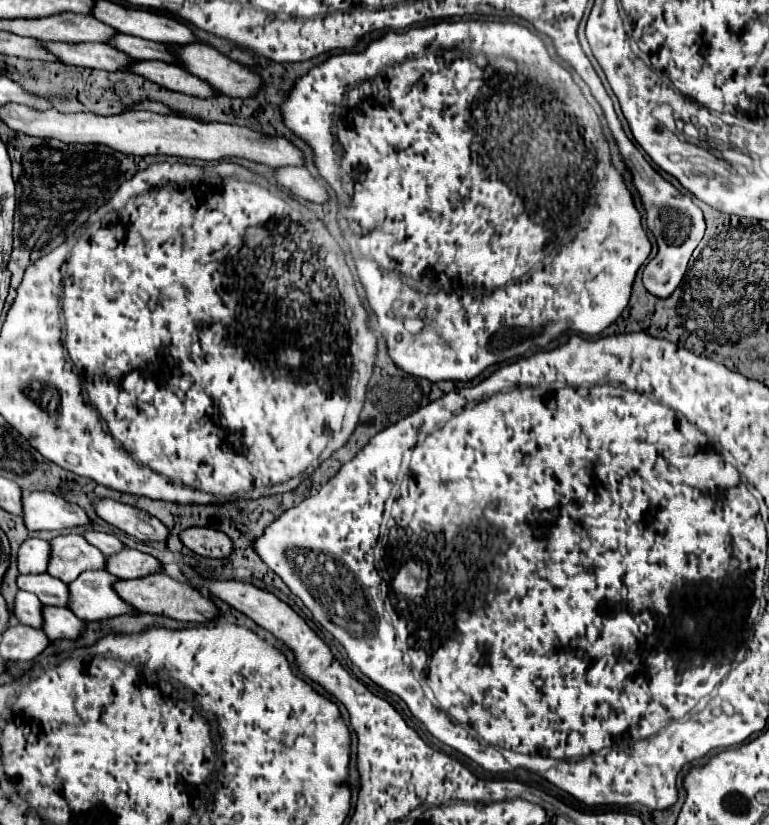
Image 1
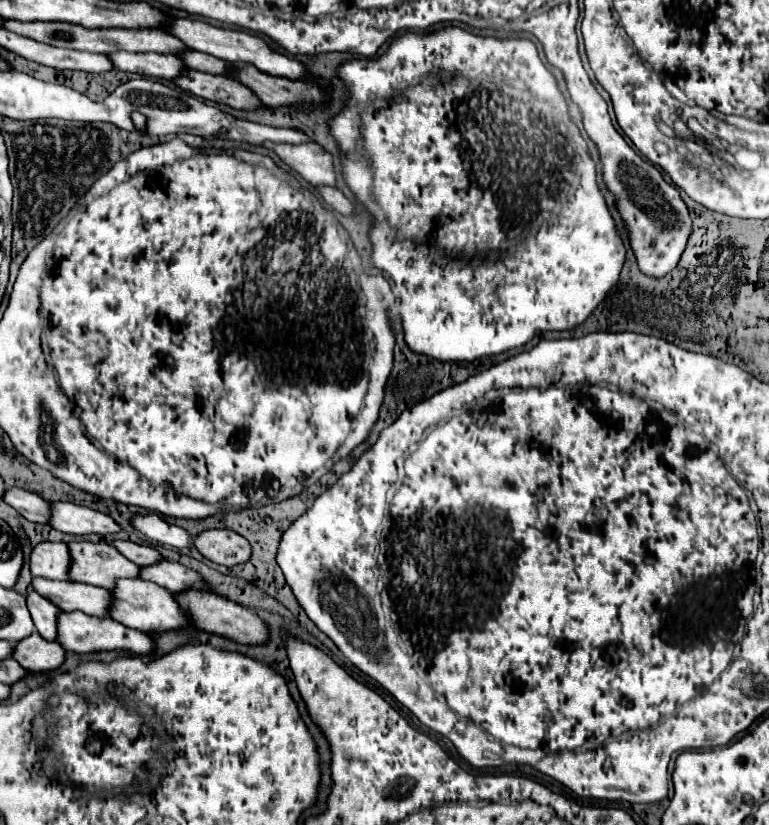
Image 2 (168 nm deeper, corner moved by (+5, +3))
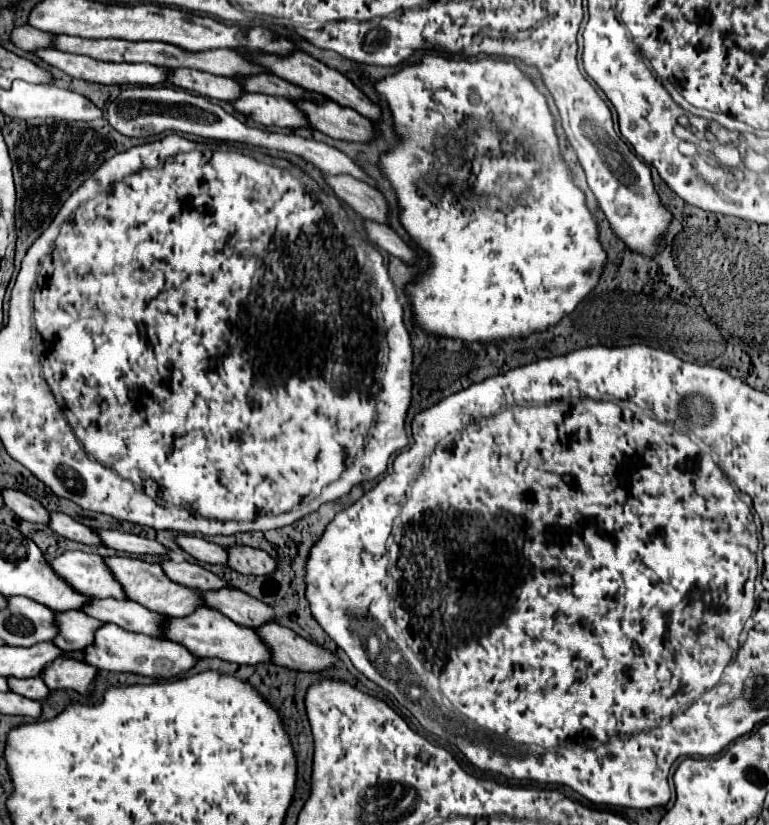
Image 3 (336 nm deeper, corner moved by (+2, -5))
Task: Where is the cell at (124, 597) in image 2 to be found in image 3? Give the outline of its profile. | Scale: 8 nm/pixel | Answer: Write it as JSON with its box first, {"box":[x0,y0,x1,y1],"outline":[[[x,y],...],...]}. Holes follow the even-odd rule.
{"box":[167,611,271,665],"outline":[[[197,611],[197,615],[187,615],[183,619],[171,617],[171,631],[167,631],[167,639],[183,643],[189,651],[195,651],[199,657],[217,657],[237,665],[259,665],[271,663],[271,649],[263,643],[253,627],[239,625],[225,617],[219,611]]]}

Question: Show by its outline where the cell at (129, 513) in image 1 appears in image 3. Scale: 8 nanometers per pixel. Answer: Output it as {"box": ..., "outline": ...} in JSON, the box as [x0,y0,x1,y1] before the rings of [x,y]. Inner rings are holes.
{"box":[177,535,227,565],"outline":[[[179,535],[177,537],[179,547],[183,547],[189,555],[203,563],[219,563],[227,565],[227,549],[221,545],[215,545],[203,537],[193,537],[193,535]]]}

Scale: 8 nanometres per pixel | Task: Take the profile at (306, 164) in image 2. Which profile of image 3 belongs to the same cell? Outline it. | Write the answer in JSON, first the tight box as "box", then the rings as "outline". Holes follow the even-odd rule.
{"box":[327,175,389,225],"outline":[[[327,175],[327,183],[331,185],[331,189],[339,199],[351,205],[367,221],[375,221],[383,225],[389,223],[389,203],[377,189],[359,183],[349,175],[337,175],[337,177]]]}

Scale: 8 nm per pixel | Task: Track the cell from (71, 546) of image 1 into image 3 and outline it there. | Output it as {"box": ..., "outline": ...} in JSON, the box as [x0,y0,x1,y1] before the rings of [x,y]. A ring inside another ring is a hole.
{"box":[105,555,205,617],"outline":[[[121,555],[119,557],[107,557],[105,563],[111,565],[113,575],[119,577],[119,583],[123,583],[127,597],[131,601],[141,603],[143,607],[147,607],[151,611],[159,611],[161,615],[171,615],[171,617],[187,617],[191,613],[195,613],[195,609],[205,607],[203,593],[171,581],[157,563],[147,563],[147,561],[141,561],[135,557],[121,557]]]}

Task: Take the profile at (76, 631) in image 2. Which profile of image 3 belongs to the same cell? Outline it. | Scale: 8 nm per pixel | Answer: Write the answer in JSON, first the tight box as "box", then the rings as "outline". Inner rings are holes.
{"box":[85,625,199,679],"outline":[[[105,625],[95,633],[95,643],[91,647],[85,647],[87,659],[85,663],[95,665],[97,669],[107,669],[107,671],[131,671],[139,675],[147,675],[153,679],[171,679],[183,671],[189,671],[197,665],[199,657],[193,655],[187,647],[175,643],[175,641],[161,641],[161,639],[151,639],[149,635],[143,633],[133,633],[133,631],[123,631],[121,627],[115,625]]]}

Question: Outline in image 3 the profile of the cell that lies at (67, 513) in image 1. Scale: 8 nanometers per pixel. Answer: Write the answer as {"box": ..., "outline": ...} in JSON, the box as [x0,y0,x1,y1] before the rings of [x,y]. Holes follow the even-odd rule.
{"box":[99,531,167,555],"outline":[[[99,531],[99,537],[103,543],[115,551],[129,553],[129,555],[167,555],[167,549],[151,539],[133,535],[133,533],[121,533],[121,531]]]}

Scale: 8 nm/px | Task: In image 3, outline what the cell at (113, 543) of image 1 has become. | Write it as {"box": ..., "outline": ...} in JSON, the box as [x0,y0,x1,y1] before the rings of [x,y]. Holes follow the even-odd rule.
{"box":[161,561,231,591],"outline":[[[163,561],[161,567],[167,571],[167,575],[171,575],[171,579],[175,579],[177,583],[181,583],[185,587],[195,587],[199,591],[219,591],[223,587],[231,587],[225,579],[217,577],[215,573],[211,573],[205,567],[195,565],[195,563]]]}

